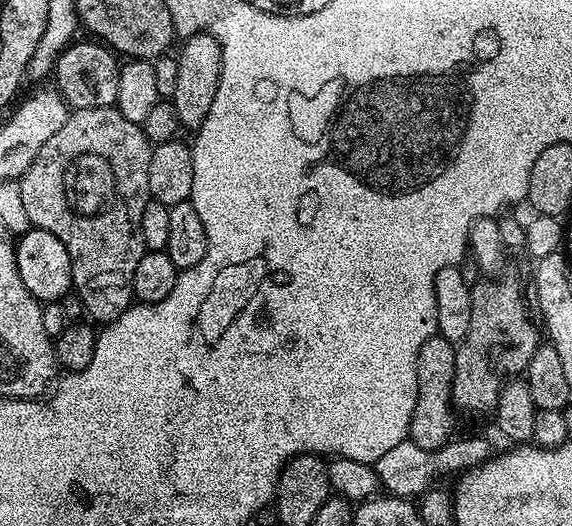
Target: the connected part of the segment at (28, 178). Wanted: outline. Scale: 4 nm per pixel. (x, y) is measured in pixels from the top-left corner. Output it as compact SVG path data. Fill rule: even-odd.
M117 107L109 108L76 108L71 111L70 116L44 142L40 154L28 166L21 180L17 181L20 190L20 199L24 202L24 211L28 213L31 225L48 234L56 234L60 242L64 242L64 250L68 250L70 259L70 278L72 288L77 293L79 299L85 308L85 315L91 321L99 320L99 325L105 326L120 318L124 310L128 310L132 303L132 293L130 283L132 274L136 274L136 265L140 263L140 258L146 253L144 246L144 234L136 234L136 226L126 218L126 214L112 214L114 218L108 218L106 222L106 192L110 190L110 184L134 184L134 176L122 174L116 176L118 170L140 170L138 162L142 160L142 178L149 180L149 160L152 145L144 133L142 133L141 124L128 122L124 114L120 114Z

